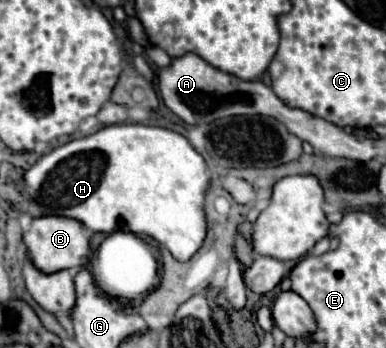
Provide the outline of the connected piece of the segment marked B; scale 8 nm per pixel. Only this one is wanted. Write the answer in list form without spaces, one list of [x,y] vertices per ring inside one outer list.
[[[57,215],[35,217],[31,223],[31,229],[23,235],[23,243],[25,243],[33,263],[45,273],[87,265],[89,257],[91,257],[89,231],[77,219],[71,219],[71,217],[57,217]]]

